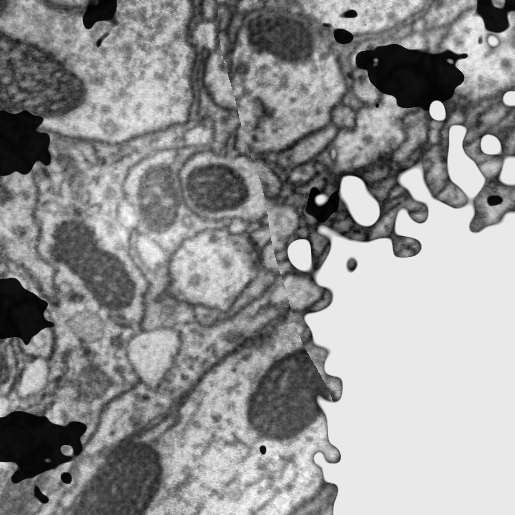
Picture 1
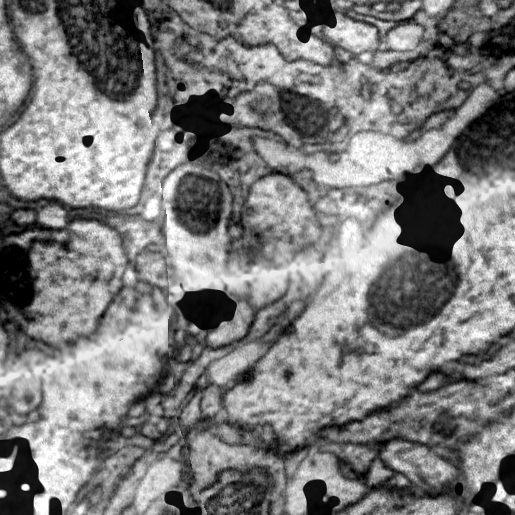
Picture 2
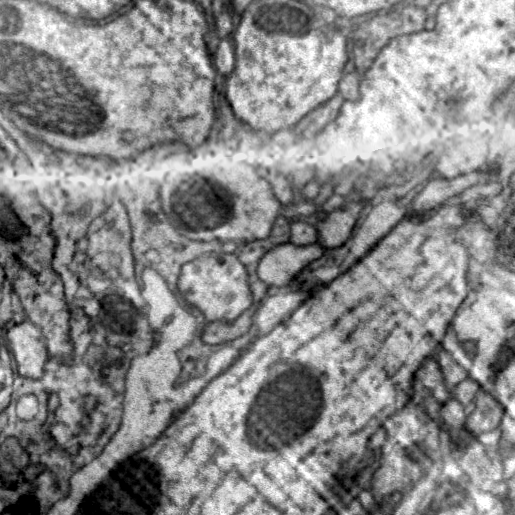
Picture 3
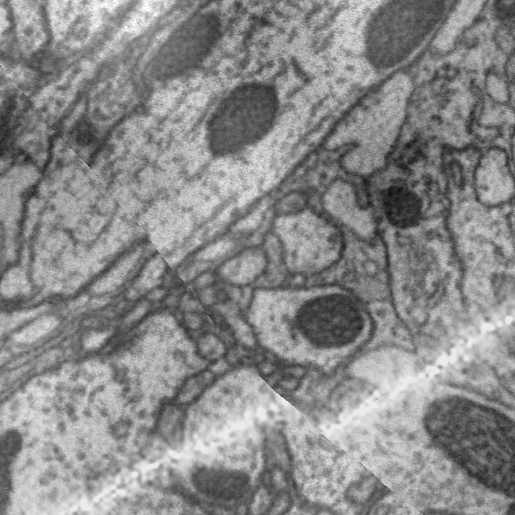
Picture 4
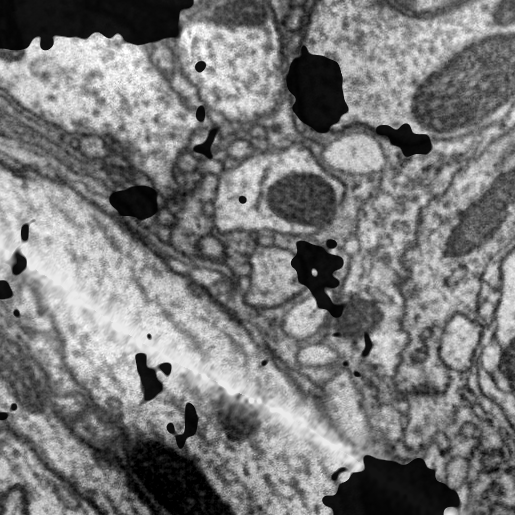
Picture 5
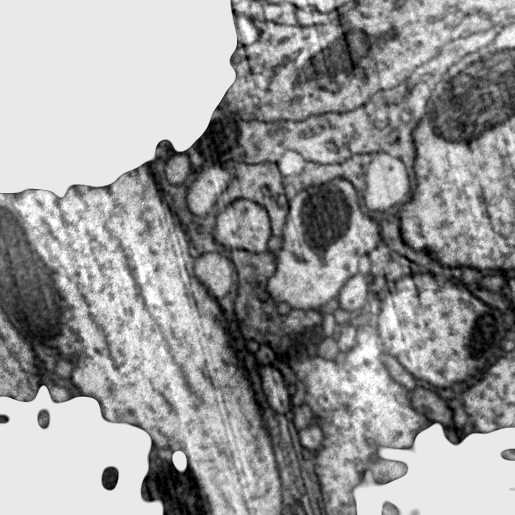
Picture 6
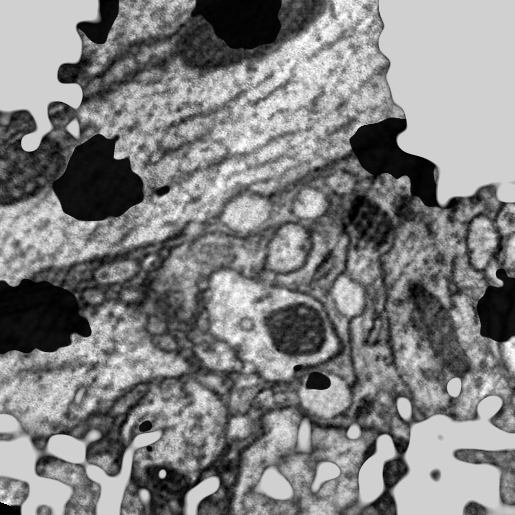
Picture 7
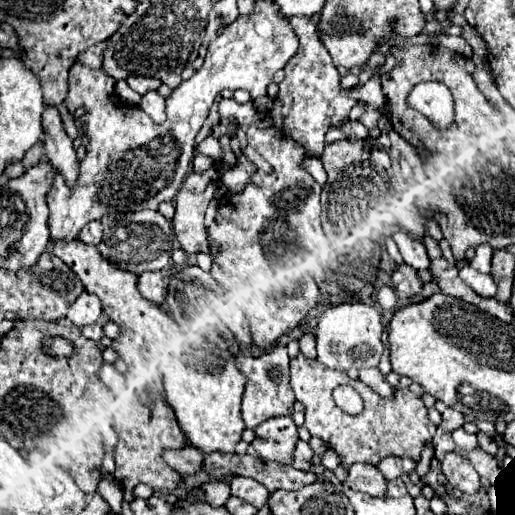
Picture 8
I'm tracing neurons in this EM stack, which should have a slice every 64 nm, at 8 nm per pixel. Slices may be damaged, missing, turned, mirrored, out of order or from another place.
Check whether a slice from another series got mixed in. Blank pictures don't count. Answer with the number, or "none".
8

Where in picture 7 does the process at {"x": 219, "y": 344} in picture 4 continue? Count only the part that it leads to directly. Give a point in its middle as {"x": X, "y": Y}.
{"x": 166, "y": 341}

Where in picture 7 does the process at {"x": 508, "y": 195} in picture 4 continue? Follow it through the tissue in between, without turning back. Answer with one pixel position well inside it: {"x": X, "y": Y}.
{"x": 484, "y": 238}

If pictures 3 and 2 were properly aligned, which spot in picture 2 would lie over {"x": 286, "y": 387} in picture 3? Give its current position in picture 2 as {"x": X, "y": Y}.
{"x": 388, "y": 288}

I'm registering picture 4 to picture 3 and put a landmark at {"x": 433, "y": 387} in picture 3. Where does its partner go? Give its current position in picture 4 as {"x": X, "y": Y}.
{"x": 93, "y": 139}

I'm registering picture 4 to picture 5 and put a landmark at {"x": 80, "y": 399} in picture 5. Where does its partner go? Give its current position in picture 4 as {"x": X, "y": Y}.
{"x": 93, "y": 133}

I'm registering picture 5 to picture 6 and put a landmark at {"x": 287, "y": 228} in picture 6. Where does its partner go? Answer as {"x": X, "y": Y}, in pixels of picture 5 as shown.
{"x": 285, "y": 231}

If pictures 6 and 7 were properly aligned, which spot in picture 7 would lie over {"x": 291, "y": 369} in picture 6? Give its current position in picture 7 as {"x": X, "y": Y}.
{"x": 143, "y": 285}

